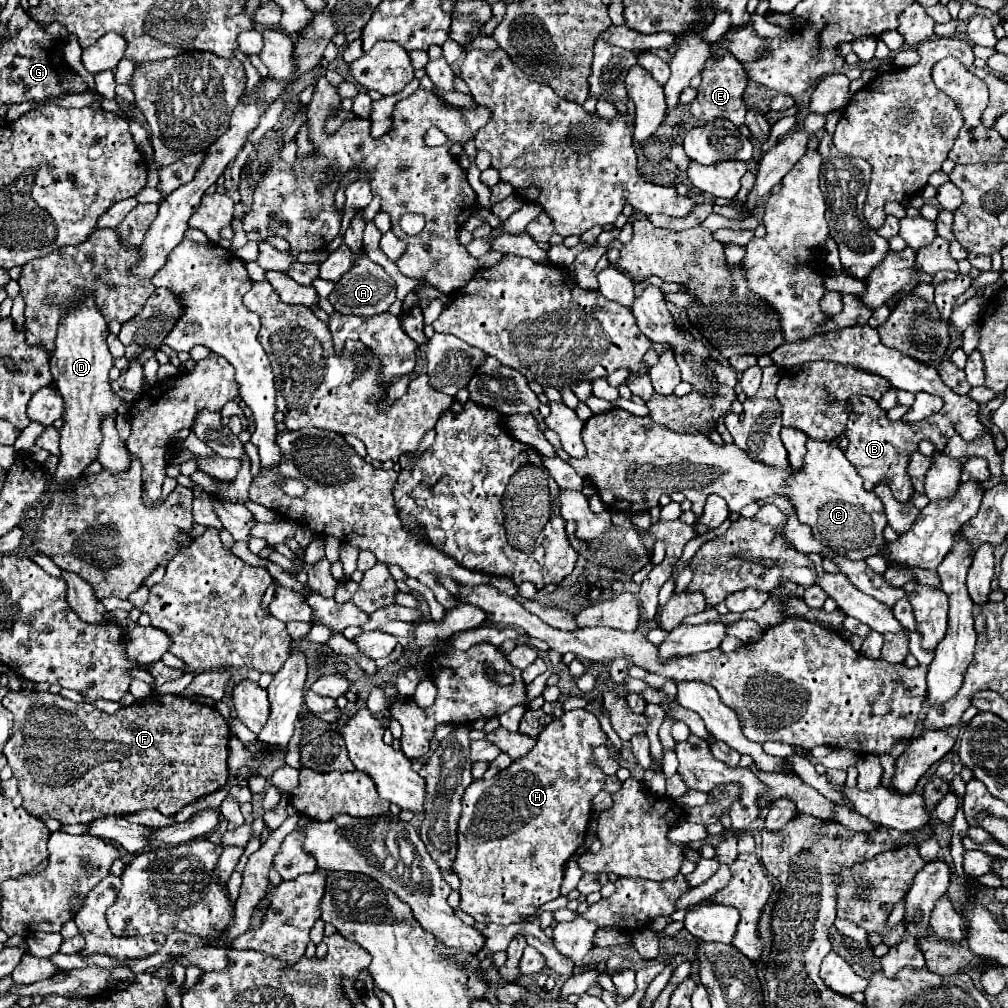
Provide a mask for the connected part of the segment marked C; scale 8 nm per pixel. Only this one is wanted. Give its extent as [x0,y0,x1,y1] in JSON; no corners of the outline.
[569,409,891,563]

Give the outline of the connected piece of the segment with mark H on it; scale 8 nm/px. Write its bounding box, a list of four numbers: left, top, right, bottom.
[453,709,621,925]

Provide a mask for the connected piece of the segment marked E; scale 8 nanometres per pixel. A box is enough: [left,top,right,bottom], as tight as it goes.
[691,55,747,127]

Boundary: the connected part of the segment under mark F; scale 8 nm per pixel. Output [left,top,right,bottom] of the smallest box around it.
[1,689,229,823]

